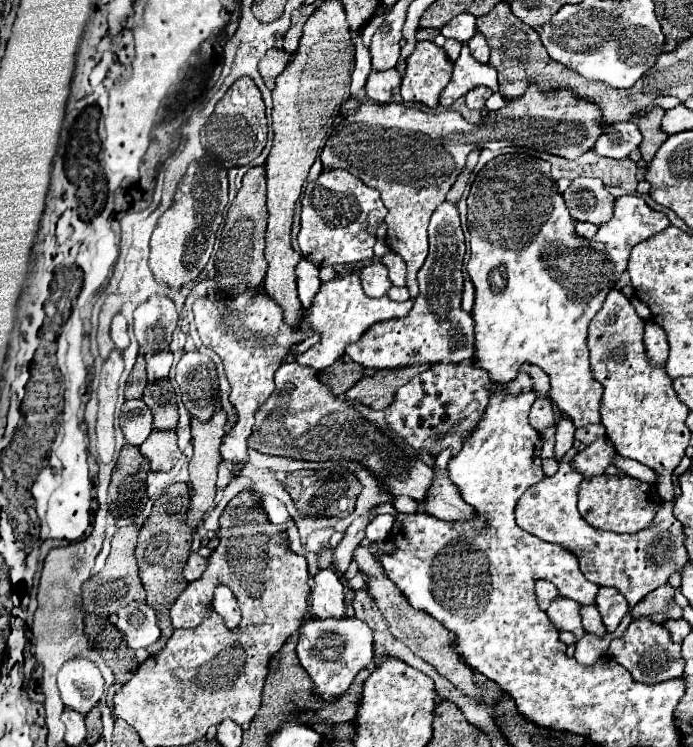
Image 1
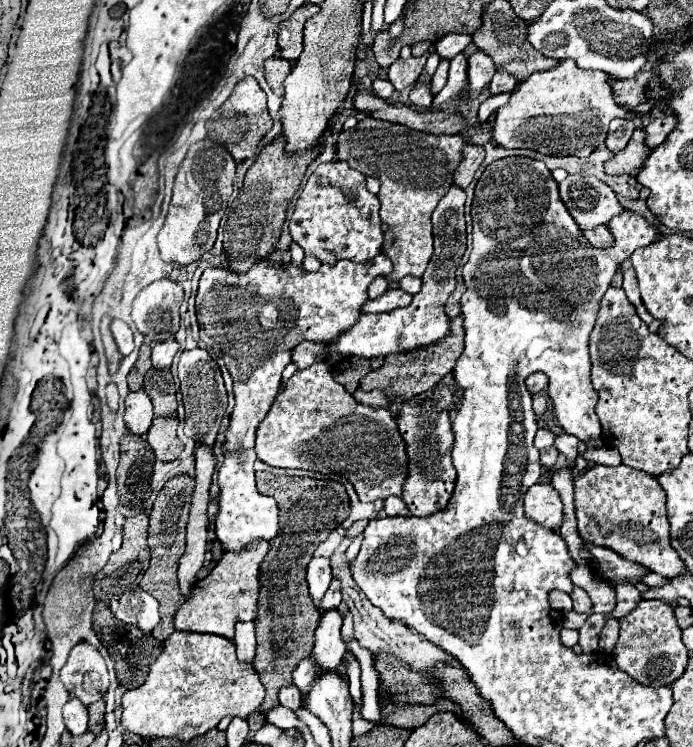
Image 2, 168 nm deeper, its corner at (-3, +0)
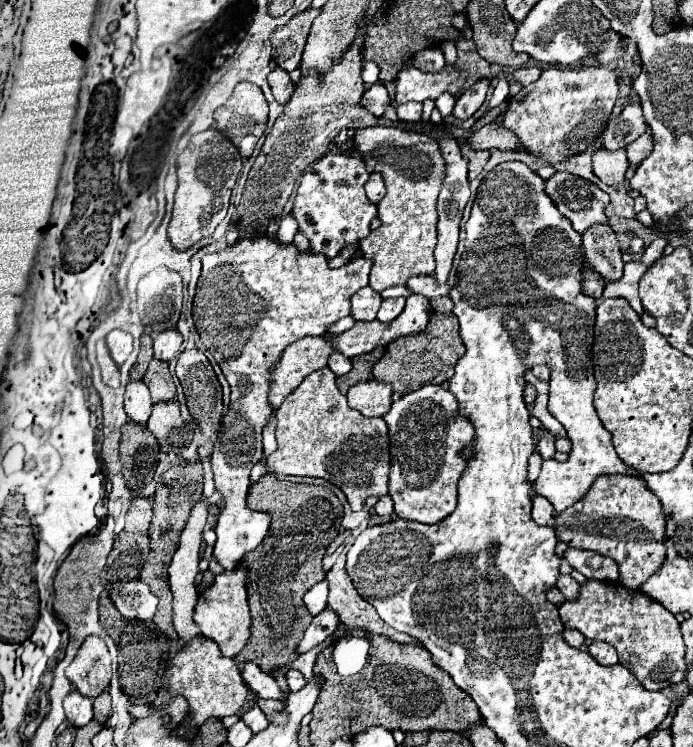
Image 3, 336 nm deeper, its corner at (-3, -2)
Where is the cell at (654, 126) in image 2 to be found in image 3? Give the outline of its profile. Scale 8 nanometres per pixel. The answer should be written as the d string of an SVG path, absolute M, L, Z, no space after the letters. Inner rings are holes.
M646 133L646 135L642 135L640 139L636 139L634 143L630 143L630 145L626 147L628 163L630 163L632 167L640 165L640 163L642 163L642 159L650 155L650 151L652 151L652 135L650 135L650 133Z

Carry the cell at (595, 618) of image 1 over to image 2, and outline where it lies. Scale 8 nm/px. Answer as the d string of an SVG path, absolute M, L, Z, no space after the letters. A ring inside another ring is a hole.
M574 587L574 591L572 591L572 601L574 601L574 611L576 613L590 613L592 611L592 601L590 601L590 597L584 593L584 589L580 589L580 587Z

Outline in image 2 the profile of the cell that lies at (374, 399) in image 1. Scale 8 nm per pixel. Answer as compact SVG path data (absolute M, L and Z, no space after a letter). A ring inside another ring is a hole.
M458 315L452 319L452 333L444 341L440 341L440 345L430 345L428 349L414 349L414 353L398 353L398 355L386 357L380 369L368 373L360 381L360 389L362 391L378 389L378 391L384 391L390 403L406 403L412 397L430 391L438 381L450 375L462 351L464 351L464 327L462 327L462 315Z

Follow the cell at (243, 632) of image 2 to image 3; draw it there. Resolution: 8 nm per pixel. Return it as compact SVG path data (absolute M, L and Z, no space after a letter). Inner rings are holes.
M244 663L242 677L248 683L248 687L260 697L260 699L284 699L284 691L278 687L276 679L270 673L264 673L254 663Z

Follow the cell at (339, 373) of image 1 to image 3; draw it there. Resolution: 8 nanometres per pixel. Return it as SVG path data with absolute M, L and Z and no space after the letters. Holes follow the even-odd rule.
M358 355L352 359L352 371L336 377L336 385L338 389L346 395L348 389L360 381L368 381L372 377L372 367L374 367L374 359L370 355Z

